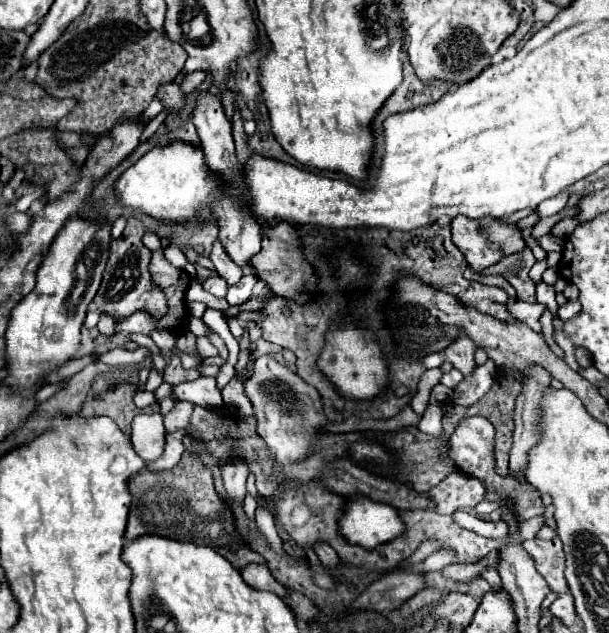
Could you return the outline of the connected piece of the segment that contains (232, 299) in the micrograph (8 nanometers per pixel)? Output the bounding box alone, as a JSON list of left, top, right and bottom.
[226,273,256,305]

